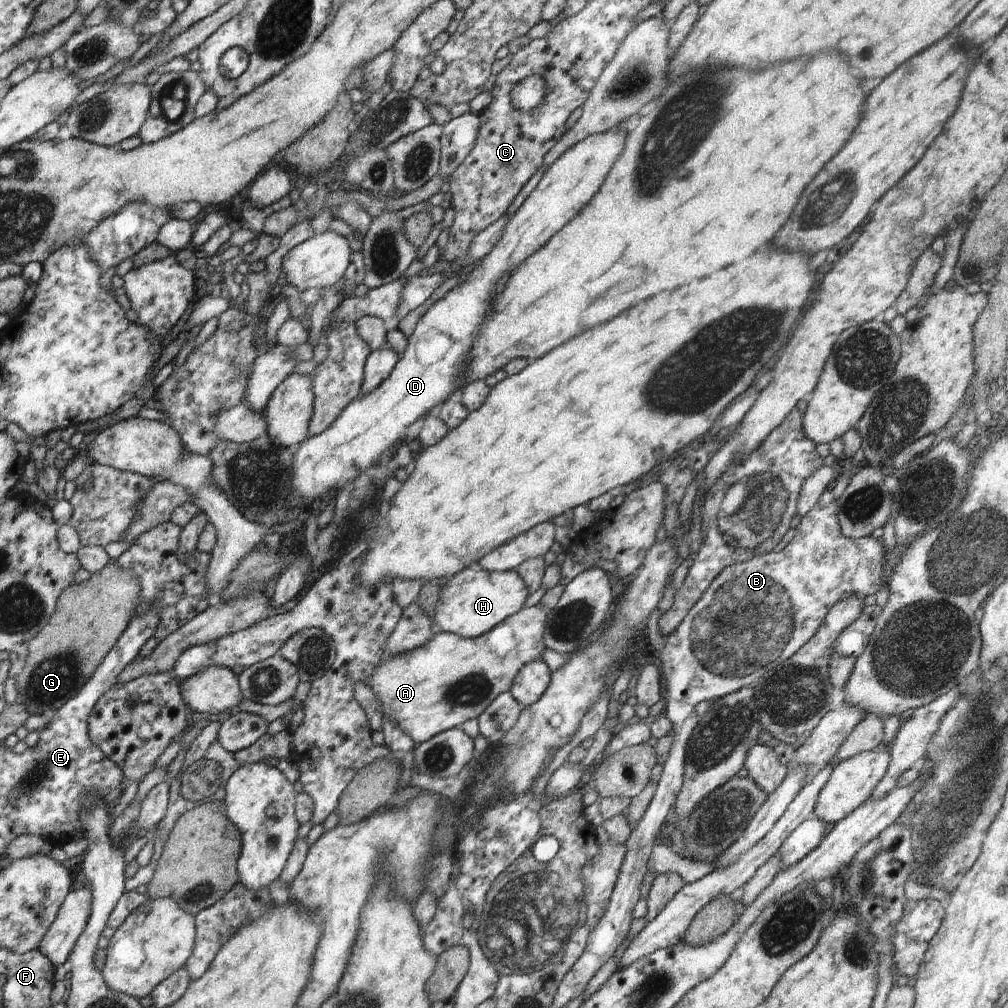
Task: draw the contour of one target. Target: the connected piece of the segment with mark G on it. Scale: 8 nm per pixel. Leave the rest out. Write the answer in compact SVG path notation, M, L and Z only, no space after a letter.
M110 561L83 583L70 585L58 597L58 604L48 624L30 641L26 664L16 679L19 700L30 715L50 714L73 699L90 680L104 657L114 648L120 635L135 616L137 599L141 596L139 578L130 569Z

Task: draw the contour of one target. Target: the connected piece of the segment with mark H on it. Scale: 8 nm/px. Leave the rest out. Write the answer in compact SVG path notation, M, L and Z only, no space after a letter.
M464 567L450 576L439 590L433 620L437 630L454 633L462 638L473 639L516 614L529 596L526 583L516 570L488 572L482 568Z

